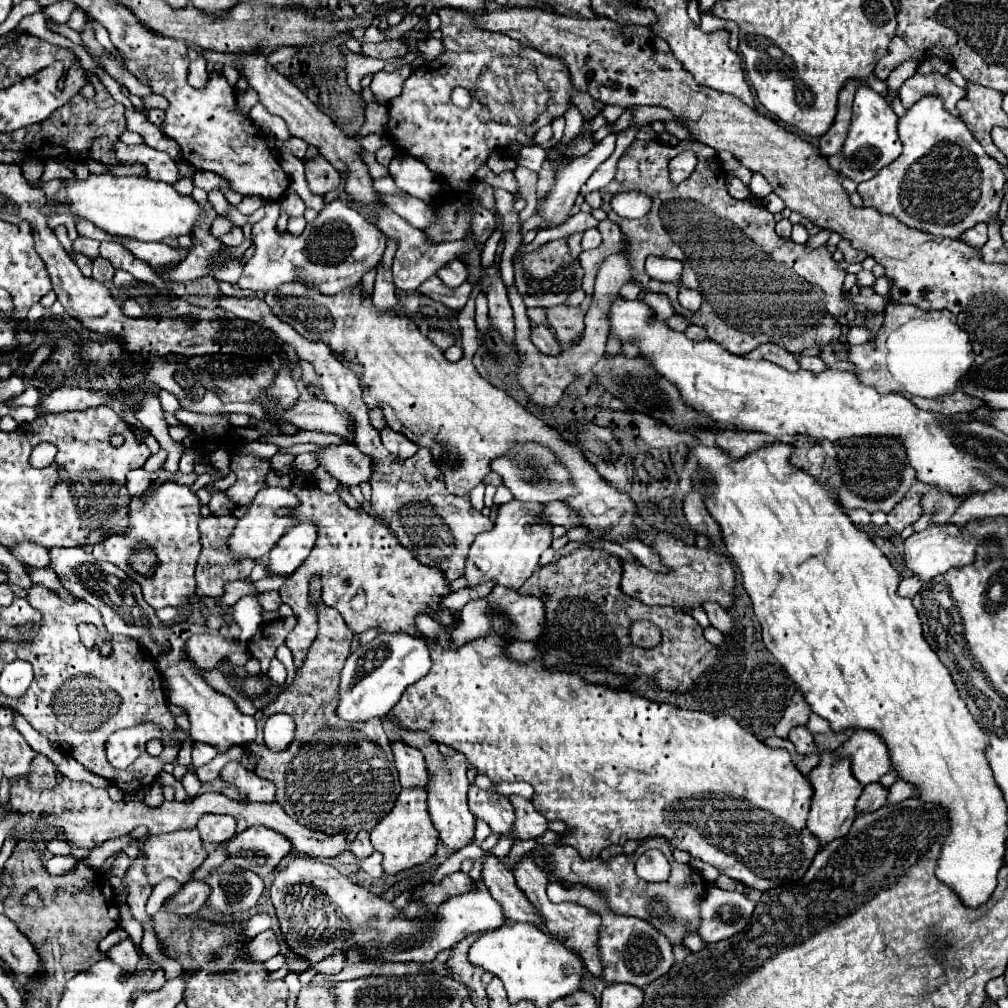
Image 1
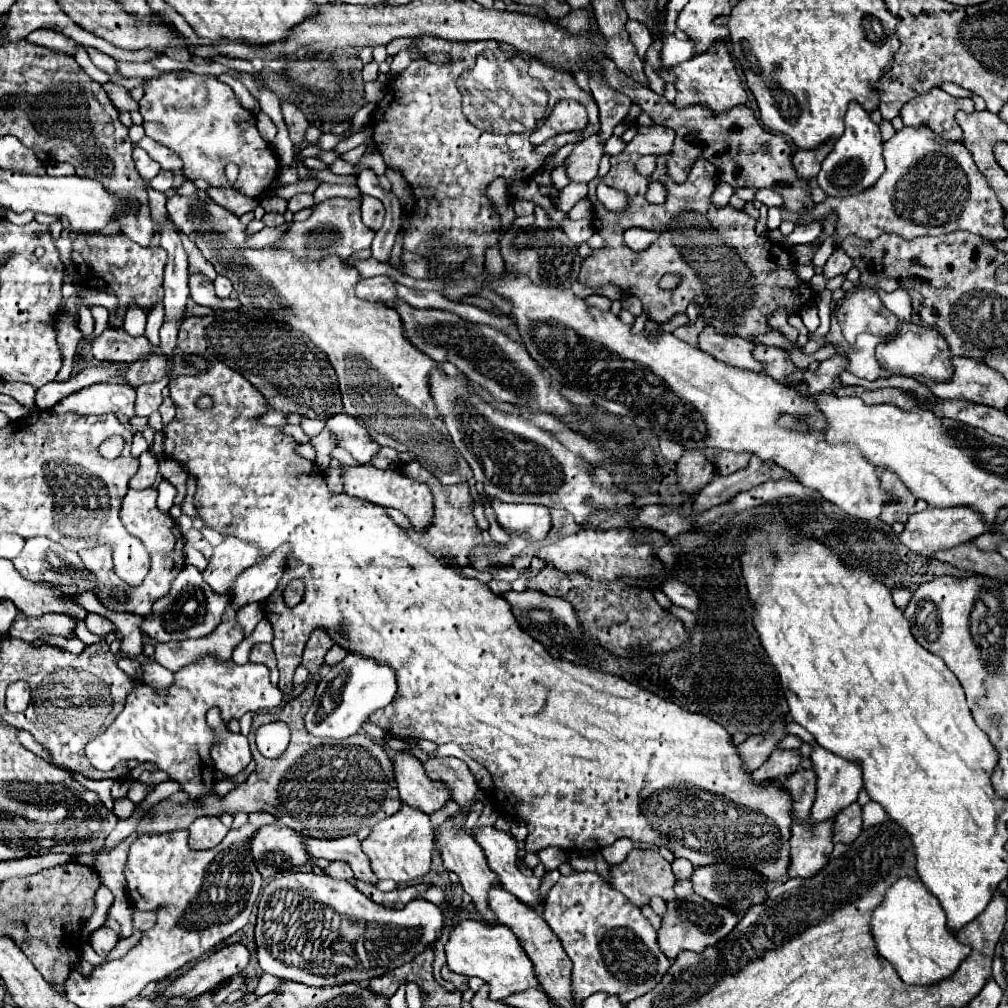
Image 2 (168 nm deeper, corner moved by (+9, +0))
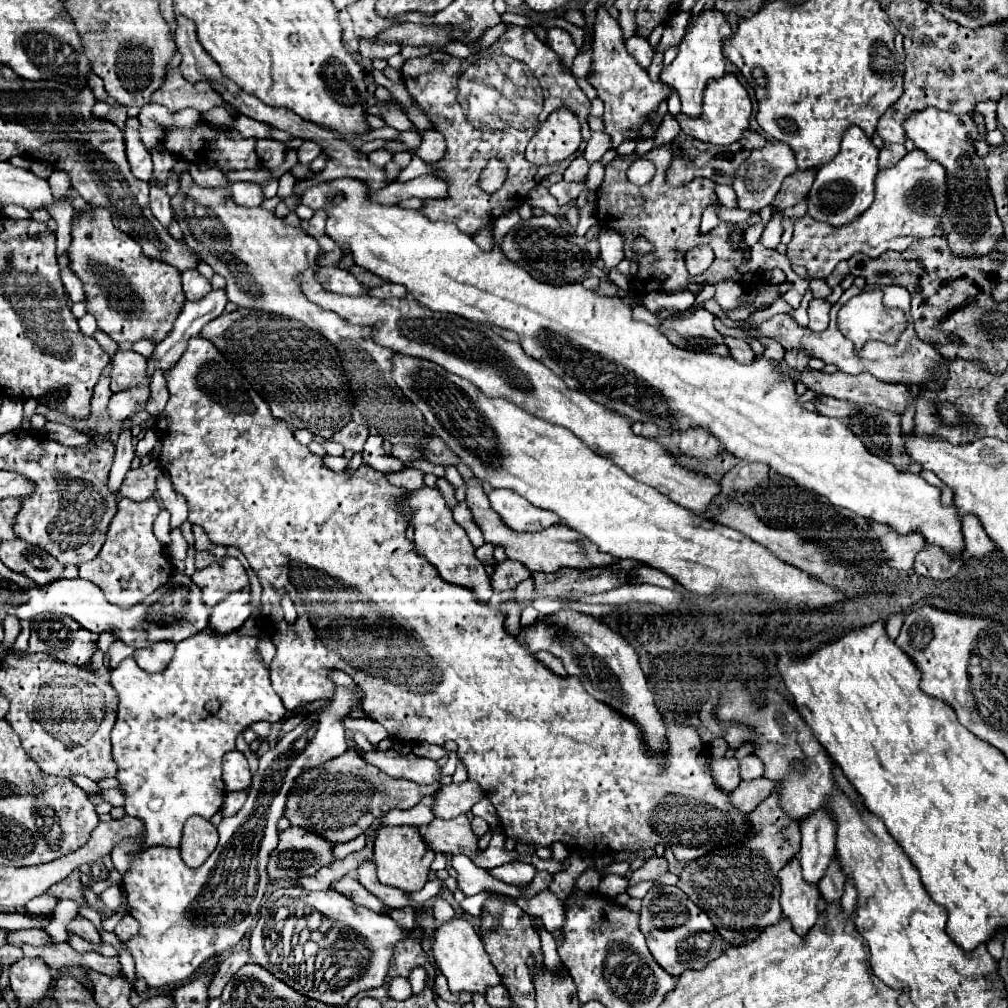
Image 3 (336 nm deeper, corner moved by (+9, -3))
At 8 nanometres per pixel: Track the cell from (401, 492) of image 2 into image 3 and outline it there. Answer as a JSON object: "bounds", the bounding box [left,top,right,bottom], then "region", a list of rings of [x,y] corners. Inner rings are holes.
{"bounds":[397,487,493,601],"region":[[[421,487],[417,491],[411,491],[403,497],[399,497],[397,503],[399,503],[399,513],[409,517],[409,525],[415,529],[417,555],[425,557],[439,571],[439,575],[445,581],[475,589],[475,597],[479,601],[489,601],[493,595],[491,579],[487,577],[483,563],[475,557],[475,547],[471,545],[467,533],[463,531],[461,525],[457,525],[453,521],[453,515],[447,509],[439,489]]]}

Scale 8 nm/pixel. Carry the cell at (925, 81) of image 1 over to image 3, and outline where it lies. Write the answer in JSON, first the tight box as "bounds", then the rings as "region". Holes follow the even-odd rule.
{"bounds":[905,109,1003,255],"region":[[[921,109],[921,113],[913,113],[913,117],[909,117],[909,121],[905,121],[905,133],[907,137],[915,143],[917,149],[925,151],[927,157],[939,161],[947,173],[949,173],[949,209],[945,213],[943,219],[943,231],[945,237],[949,241],[949,245],[953,247],[953,253],[961,253],[961,255],[985,255],[989,251],[995,249],[995,237],[1003,235],[1003,225],[1001,219],[995,213],[995,203],[987,185],[987,169],[981,161],[981,157],[975,153],[973,149],[973,141],[981,139],[981,135],[977,133],[977,127],[971,119],[971,115],[953,115],[953,113],[945,113],[939,109]]]}

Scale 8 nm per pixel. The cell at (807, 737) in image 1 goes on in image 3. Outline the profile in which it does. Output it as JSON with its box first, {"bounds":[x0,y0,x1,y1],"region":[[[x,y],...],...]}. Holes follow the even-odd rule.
{"bounds":[731,777,777,813],"region":[[[757,777],[757,779],[749,779],[749,781],[741,781],[739,787],[731,793],[731,801],[733,805],[743,811],[743,813],[751,813],[763,799],[767,799],[773,791],[775,791],[777,781],[769,781],[767,777]]]}

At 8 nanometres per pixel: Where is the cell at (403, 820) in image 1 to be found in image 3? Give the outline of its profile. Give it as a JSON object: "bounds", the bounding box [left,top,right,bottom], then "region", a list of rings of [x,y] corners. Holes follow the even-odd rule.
{"bounds":[373,825,435,891],"region":[[[387,825],[379,831],[373,847],[373,861],[377,865],[377,877],[383,885],[397,887],[401,891],[419,891],[427,883],[427,873],[435,859],[433,849],[421,841],[415,825]]]}

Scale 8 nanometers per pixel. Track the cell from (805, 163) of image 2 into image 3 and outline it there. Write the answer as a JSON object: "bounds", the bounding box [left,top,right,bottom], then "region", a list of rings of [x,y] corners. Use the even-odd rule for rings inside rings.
{"bounds":[773,167,817,209],"region":[[[813,167],[813,169],[797,169],[789,177],[785,177],[773,205],[777,209],[787,209],[787,207],[793,207],[799,201],[803,201],[807,197],[807,193],[809,193],[811,185],[813,185],[815,173],[817,173],[817,167]]]}

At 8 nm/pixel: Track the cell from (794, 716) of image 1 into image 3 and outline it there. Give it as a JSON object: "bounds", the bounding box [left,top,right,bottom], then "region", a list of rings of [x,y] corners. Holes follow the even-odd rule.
{"bounds":[709,757,741,791],"region":[[[723,757],[717,761],[709,761],[713,779],[717,781],[717,785],[725,791],[733,791],[739,783],[741,783],[741,775],[739,775],[739,759],[731,757]]]}

